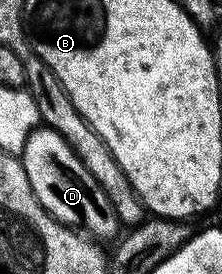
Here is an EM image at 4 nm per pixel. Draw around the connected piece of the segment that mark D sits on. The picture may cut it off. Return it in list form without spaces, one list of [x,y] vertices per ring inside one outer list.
[[[45,124],[34,129],[24,144],[20,161],[28,176],[28,184],[32,184],[36,200],[56,221],[71,228],[81,228],[94,240],[110,238],[120,230],[117,213],[105,195],[104,188],[57,131]]]

